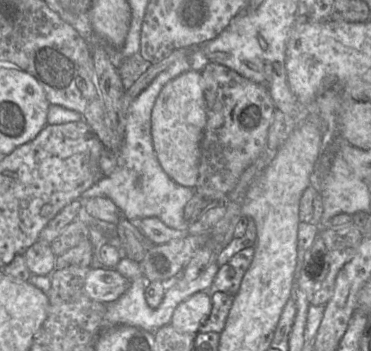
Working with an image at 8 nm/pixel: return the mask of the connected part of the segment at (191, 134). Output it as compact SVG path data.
M199 71L184 72L162 87L152 110L153 147L163 170L182 186L195 188L197 184L200 144L206 122L206 106Z

